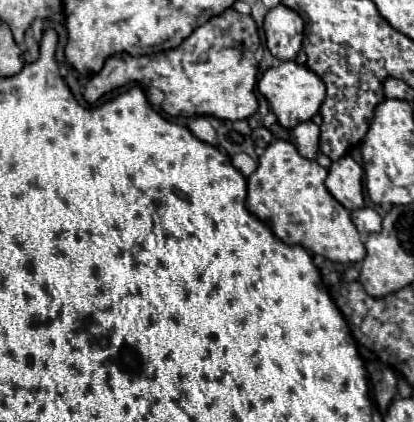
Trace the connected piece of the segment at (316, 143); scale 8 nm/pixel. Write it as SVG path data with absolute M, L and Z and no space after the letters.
M312 121L300 123L290 131L290 141L296 145L302 157L316 159L320 149L320 127L314 125Z

